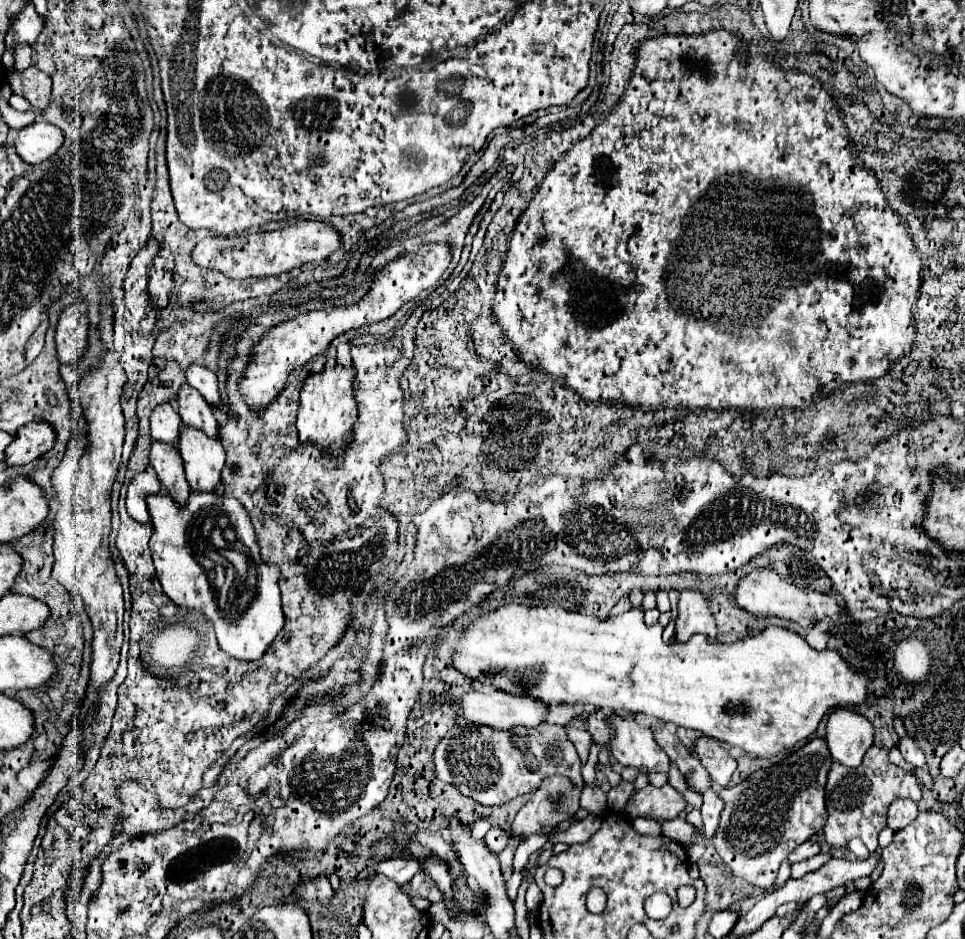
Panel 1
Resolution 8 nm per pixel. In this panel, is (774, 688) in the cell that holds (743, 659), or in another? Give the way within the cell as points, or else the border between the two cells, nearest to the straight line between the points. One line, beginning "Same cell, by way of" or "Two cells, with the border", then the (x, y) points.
Same cell, by way of (762, 670)

